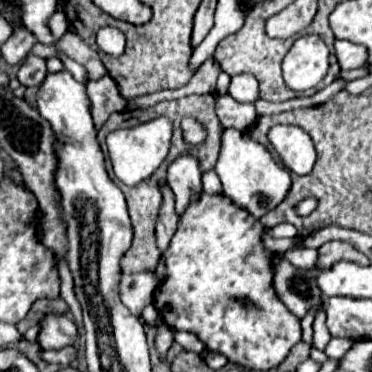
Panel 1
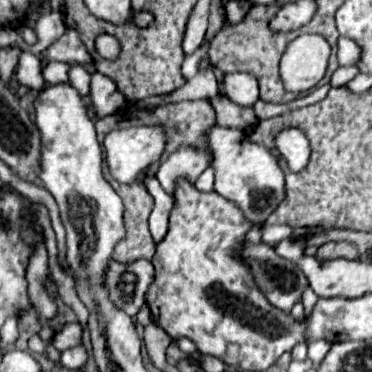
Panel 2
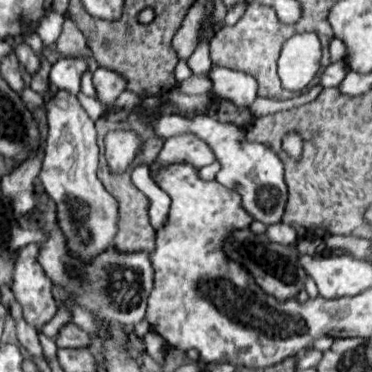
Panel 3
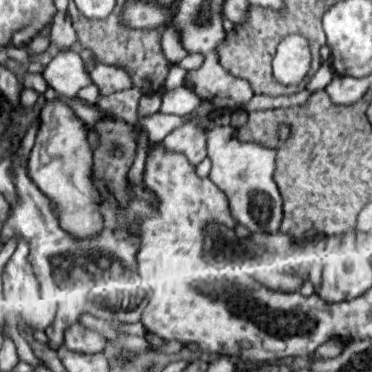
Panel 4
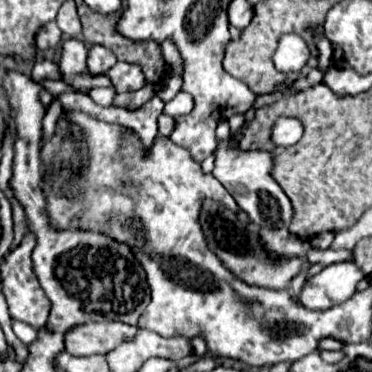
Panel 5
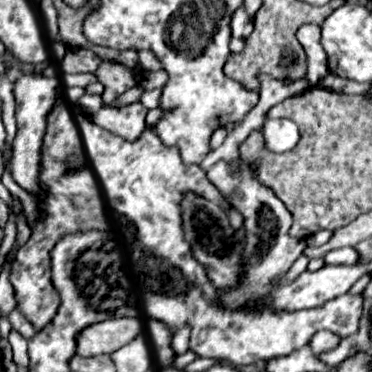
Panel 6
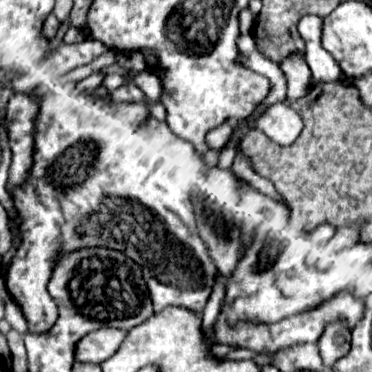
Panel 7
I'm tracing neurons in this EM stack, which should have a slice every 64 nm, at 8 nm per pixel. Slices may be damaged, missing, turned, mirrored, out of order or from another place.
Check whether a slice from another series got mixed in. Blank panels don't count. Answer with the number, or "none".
none

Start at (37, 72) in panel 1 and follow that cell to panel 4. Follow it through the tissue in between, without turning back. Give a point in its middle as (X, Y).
(15, 53)

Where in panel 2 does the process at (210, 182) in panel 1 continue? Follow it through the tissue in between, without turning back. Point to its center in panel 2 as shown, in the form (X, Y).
(206, 182)

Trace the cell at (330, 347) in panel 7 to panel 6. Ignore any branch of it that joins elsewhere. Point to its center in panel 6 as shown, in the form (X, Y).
(323, 342)

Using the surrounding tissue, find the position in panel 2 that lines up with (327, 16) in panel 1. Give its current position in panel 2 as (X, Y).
(334, 15)

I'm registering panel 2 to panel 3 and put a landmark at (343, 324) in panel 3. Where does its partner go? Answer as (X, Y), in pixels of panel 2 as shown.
(336, 327)

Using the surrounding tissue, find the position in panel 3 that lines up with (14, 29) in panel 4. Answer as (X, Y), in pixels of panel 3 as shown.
(19, 26)

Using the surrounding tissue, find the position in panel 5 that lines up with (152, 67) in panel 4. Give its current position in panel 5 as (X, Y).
(160, 68)

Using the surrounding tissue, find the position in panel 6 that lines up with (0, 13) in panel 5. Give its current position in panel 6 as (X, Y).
(20, 9)

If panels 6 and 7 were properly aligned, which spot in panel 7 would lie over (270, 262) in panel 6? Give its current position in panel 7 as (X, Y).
(282, 261)

